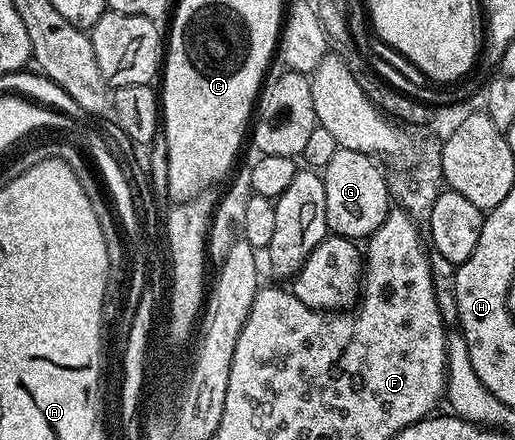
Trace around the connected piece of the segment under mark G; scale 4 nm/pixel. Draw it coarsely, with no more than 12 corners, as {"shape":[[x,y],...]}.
{"shape":[[337,148],[323,170],[329,233],[367,239],[391,185],[367,153]]}

